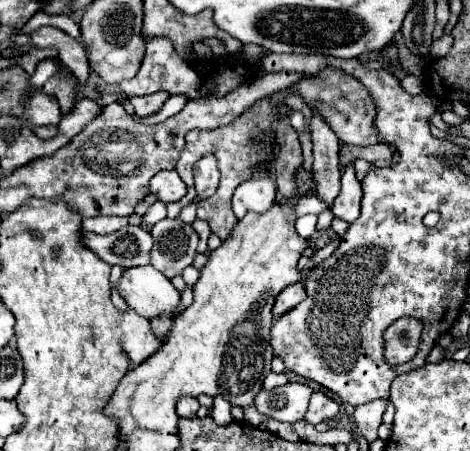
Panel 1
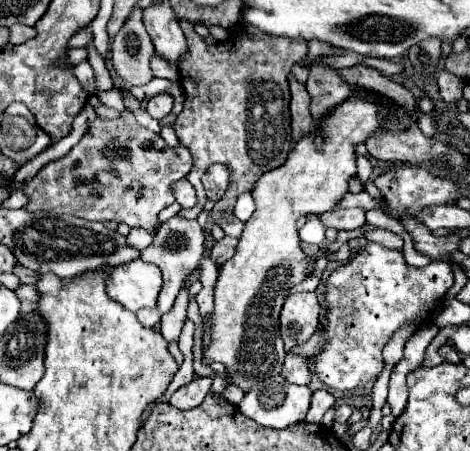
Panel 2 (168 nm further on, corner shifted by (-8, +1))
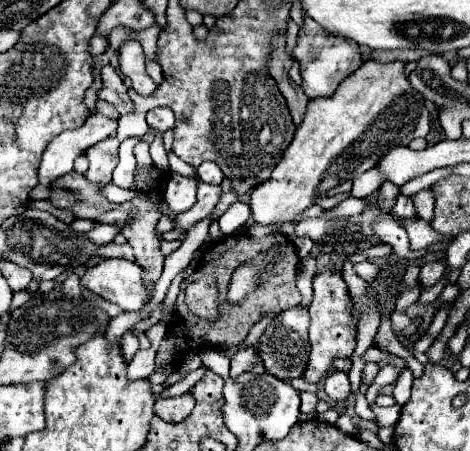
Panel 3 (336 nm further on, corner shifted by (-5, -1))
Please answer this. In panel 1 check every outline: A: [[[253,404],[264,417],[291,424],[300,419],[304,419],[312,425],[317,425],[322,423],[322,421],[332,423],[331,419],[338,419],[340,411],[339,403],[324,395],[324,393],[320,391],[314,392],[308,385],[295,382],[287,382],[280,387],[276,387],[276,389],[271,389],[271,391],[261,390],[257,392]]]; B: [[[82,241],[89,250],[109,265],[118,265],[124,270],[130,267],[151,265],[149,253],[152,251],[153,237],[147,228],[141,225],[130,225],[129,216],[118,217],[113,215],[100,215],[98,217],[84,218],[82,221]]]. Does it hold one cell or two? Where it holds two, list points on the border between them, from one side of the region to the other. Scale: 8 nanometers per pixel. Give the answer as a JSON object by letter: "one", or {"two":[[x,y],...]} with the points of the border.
{"A":{"two":[[315,392],[309,398],[303,418]]},"B":{"two":[[128,224],[108,234],[97,234],[83,230]]}}

